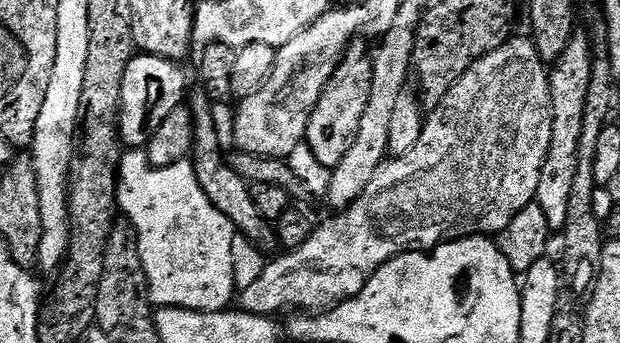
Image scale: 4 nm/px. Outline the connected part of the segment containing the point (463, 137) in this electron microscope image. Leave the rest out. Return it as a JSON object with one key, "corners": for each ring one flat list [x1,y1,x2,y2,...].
{"corners":[[528,38,505,39,491,52,476,57,455,77,456,85,445,94,444,105,427,113,415,148,405,156,380,163,356,201,337,211,336,217,326,221,321,228,313,227,312,235,301,248,269,259,269,264,267,261,259,269,257,280,239,293,239,307,270,317,275,317,287,304,297,304,300,310,320,310,362,291,376,269,413,246,431,250,438,241,447,241,457,234,503,232,516,213,535,201,540,171,551,148,549,73,536,46]]}

